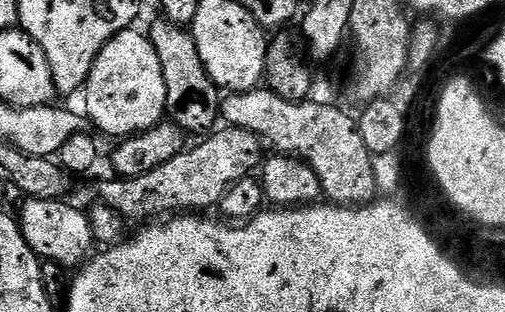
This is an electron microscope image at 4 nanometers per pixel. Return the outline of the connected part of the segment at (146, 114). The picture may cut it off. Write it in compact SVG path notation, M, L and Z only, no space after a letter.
M130 28L119 32L99 52L95 64L91 68L89 78L83 87L85 94L84 113L88 121L93 122L105 134L110 134L113 140L128 138L130 134L140 134L142 130L149 130L158 126L166 117L167 84L163 80L163 68L159 64L159 56L153 47L153 41L148 33L140 34L137 28Z

